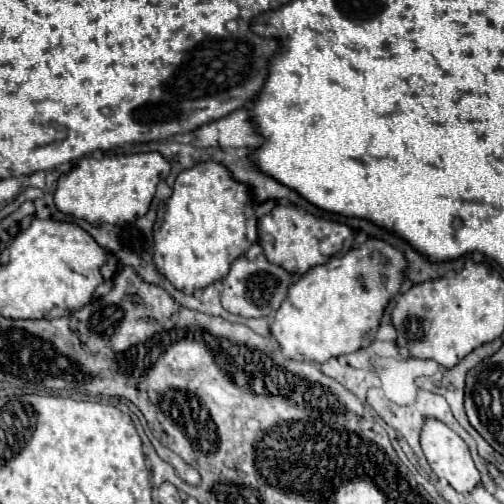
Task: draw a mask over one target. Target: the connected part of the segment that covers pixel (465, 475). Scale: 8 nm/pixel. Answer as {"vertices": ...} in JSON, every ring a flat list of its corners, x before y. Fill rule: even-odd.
{"vertices":[[426,419,424,427,422,427,422,435,420,435,420,443,422,443,422,451,432,467,432,471,440,477,446,479,458,493,468,493,472,489,476,489,482,479,480,479,480,471,476,469,472,455,468,451,468,445,446,425,442,425,436,419]]}

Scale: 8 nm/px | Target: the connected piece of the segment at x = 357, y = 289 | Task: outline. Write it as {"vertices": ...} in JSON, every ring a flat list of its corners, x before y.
{"vertices":[[366,239,358,249,350,249,346,255,332,257,324,265,316,265,296,283,292,283,286,301,274,313,270,323,270,333,278,341,282,355,296,361,316,361,324,363,330,357,348,355,374,341,382,311,392,295,400,291,400,281,406,281,406,259,392,245,380,239]]}

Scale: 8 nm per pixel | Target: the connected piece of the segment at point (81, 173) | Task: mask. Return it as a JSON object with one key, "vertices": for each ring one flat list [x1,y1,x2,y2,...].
{"vertices":[[158,152,122,154,122,157,104,155,102,159,82,157,70,173,58,179,54,203,58,211,84,219,92,227,100,227,104,223,128,223,148,211,156,185,168,175,168,171,170,163]]}

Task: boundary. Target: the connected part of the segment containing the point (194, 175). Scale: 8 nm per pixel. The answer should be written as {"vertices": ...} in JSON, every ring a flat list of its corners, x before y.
{"vertices":[[198,163,176,177,170,199,160,207,154,225,154,267,182,293,194,293,220,281,228,275,230,263,238,259,252,243,258,241,252,191,234,181,228,169,220,163]]}

